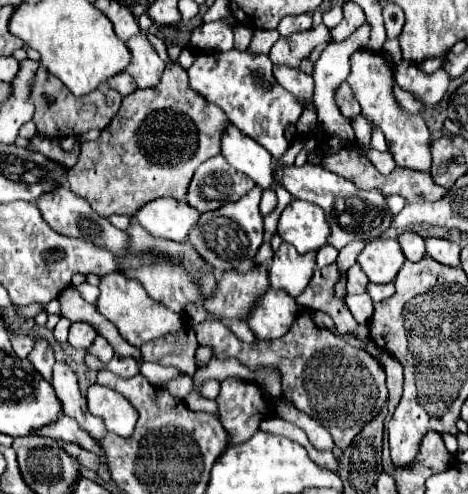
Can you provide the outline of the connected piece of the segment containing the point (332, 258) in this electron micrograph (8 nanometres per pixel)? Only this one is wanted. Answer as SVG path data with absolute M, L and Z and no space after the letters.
M329 244L325 245L323 249L319 249L319 251L317 251L317 267L325 267L325 265L335 263L335 261L337 261L337 255L339 255L339 251L337 251L335 247L331 247Z

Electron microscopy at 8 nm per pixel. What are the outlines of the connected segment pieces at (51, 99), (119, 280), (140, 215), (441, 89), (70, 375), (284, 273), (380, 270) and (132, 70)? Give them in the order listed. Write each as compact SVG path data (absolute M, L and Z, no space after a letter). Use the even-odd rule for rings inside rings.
M39 65L39 71L35 75L35 85L31 91L31 101L35 103L33 121L37 125L37 133L45 137L53 137L53 139L65 139L71 135L79 137L89 129L105 129L109 121L115 117L121 99L123 97L117 95L117 91L113 91L111 87L107 87L107 83L103 83L101 87L97 87L97 91L91 91L89 95L75 97L55 75L51 75L49 71L45 71L43 65Z
M105 275L105 277L101 277L99 289L101 289L101 295L97 299L99 313L105 315L119 329L121 337L133 347L141 347L143 343L163 337L171 331L175 333L183 325L181 317L177 313L173 313L167 307L153 301L137 279L129 279L125 275Z
M155 199L137 211L137 221L151 233L163 239L187 241L187 235L199 219L199 211L179 199Z
M405 59L395 67L395 81L403 91L413 93L421 101L423 111L435 109L449 87L449 75L443 69L427 75Z
M57 361L53 367L51 385L53 385L53 389L55 389L55 393L63 405L63 413L69 415L71 419L75 419L85 431L89 431L93 439L101 441L103 435L107 433L107 429L105 429L101 419L97 419L95 415L91 415L87 411L87 399L79 391L75 371L67 363Z
M279 245L269 271L271 287L287 291L287 295L291 297L297 297L309 285L313 269L315 269L313 251L301 255L293 251L293 247L289 245Z
M381 237L373 239L365 245L357 259L367 273L369 281L373 283L391 283L405 263L405 255L401 251L401 245L395 239Z
M135 35L133 39L127 39L125 45L131 51L131 61L127 71L135 79L137 87L155 87L161 79L165 63L155 53L149 39L145 35Z

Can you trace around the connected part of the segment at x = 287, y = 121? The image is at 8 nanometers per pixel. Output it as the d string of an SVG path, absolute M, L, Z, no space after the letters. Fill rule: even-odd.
M249 49L247 51L227 51L227 53L199 53L193 67L189 67L189 81L191 87L201 93L207 101L215 103L225 111L229 121L245 135L255 139L259 145L263 145L275 159L279 159L287 149L289 141L285 139L285 127L295 125L301 117L301 103L299 99L293 99L289 91L285 91L275 79L273 79L273 63L267 55L255 55ZM253 71L261 71L263 79L269 83L269 87L257 87L253 83Z

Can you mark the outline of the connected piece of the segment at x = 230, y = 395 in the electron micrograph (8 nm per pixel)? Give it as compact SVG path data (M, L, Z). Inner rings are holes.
M225 379L221 381L221 391L217 395L217 417L221 419L221 425L225 427L229 439L227 445L237 445L245 443L245 439L251 439L259 431L259 423L263 419L269 419L275 415L273 403L265 391L263 385L253 383L253 381L243 381L243 379Z

